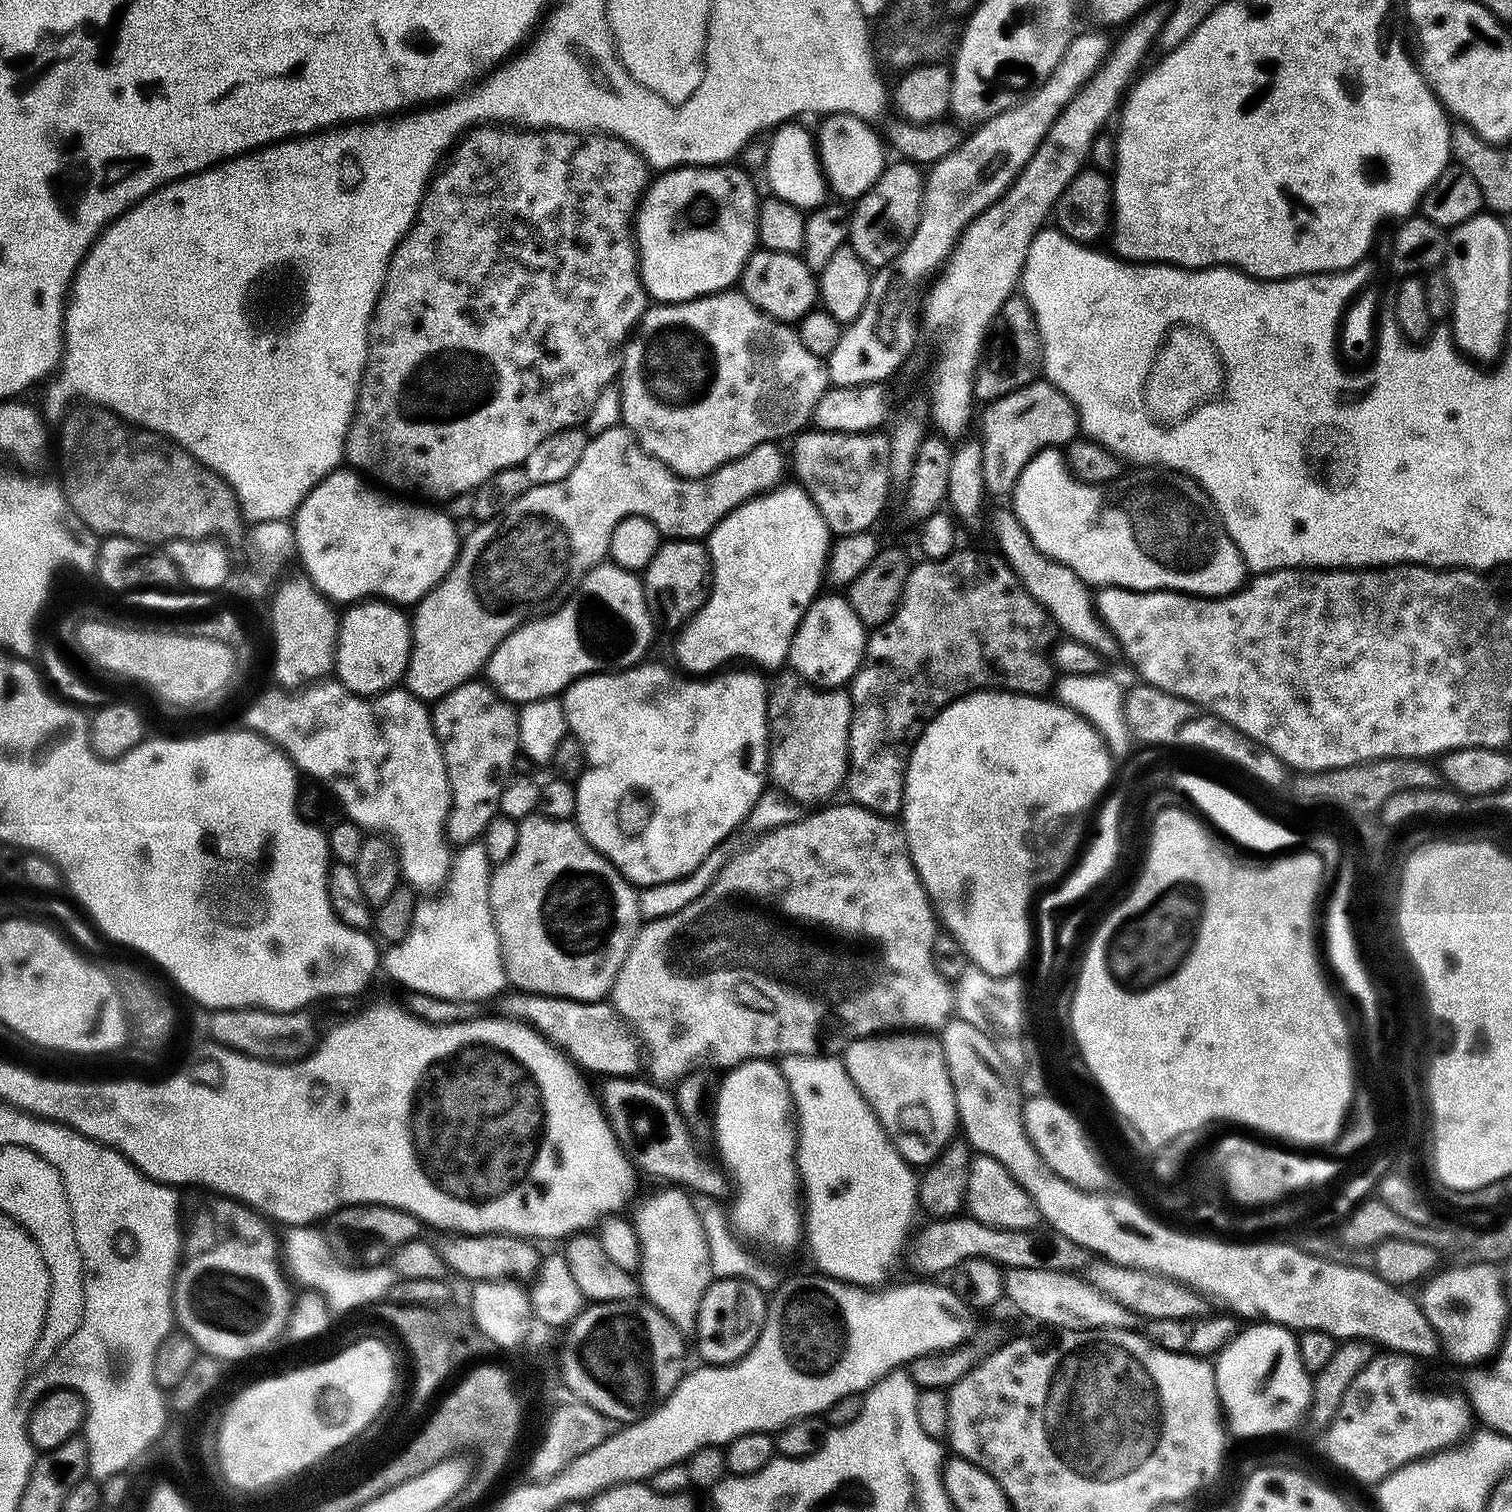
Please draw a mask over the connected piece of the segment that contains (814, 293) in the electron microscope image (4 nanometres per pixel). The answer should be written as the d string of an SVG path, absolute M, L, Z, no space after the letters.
M760 248L746 262L738 281L739 291L755 308L782 324L795 325L818 304L818 276L795 252Z

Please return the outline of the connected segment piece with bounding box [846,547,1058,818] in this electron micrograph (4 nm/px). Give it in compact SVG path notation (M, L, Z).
M961 547L959 550L951 552L946 558L941 560L921 559L920 564L913 563L908 569L906 586L902 590L900 604L896 607L896 612L885 622L879 624L877 628L871 629L864 645L864 660L860 663L860 669L852 676L850 681L850 695L852 698L852 729L848 735L848 774L846 777L846 792L850 795L851 803L859 804L861 808L876 812L879 816L895 817L904 806L904 775L908 769L908 758L912 754L912 746L916 739L923 732L925 724L943 710L948 704L953 704L956 700L961 700L964 696L971 696L973 692L981 690L1003 690L1005 692L1015 692L1017 694L1027 694L1030 696L1040 696L1053 687L1058 673L1052 666L1050 655L1054 641L1058 632L1052 620L1048 617L1048 612L1040 603L1024 589L1022 582L1014 574L1014 570L1004 561L1003 556L993 554L993 556L979 556L970 549Z

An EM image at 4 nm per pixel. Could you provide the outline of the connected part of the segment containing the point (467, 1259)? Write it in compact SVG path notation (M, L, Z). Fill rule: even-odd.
M493 1232L487 1236L465 1236L444 1234L434 1247L442 1258L445 1269L467 1282L482 1280L514 1280L528 1282L540 1268L541 1253L536 1253L537 1245L518 1236L506 1236L503 1232Z

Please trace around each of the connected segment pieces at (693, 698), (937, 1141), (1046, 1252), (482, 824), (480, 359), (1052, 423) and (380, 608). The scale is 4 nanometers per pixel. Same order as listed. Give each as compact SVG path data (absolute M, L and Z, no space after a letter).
M641 662L623 670L609 670L603 674L582 676L573 684L568 685L562 693L568 731L578 738L578 742L582 742L584 751L584 773L581 774L579 780L575 781L576 814L574 823L581 834L592 843L593 848L600 851L633 886L640 888L649 888L655 884L681 880L683 876L688 876L717 846L729 839L728 835L735 828L737 831L743 825L760 795L766 791L768 749L770 747L768 684L760 677L763 675L759 671L751 670L752 672L738 674L721 671L719 674L709 675L707 678L689 678L679 671L671 672L664 664L648 663Z
M900 1030L895 1034L877 1034L853 1040L842 1053L842 1059L854 1086L872 1108L886 1135L900 1152L901 1157L912 1166L927 1166L953 1139L958 1128L956 1099L942 1054L939 1039L932 1034L917 1034L912 1030Z
M961 1214L959 1216L950 1216L947 1220L933 1219L932 1224L928 1224L916 1237L913 1235L906 1244L906 1254L908 1252L908 1264L916 1272L921 1272L921 1277L936 1278L939 1272L945 1274L951 1273L962 1262L966 1262L975 1256L985 1256L988 1260L999 1264L1001 1269L1010 1268L1037 1268L1038 1270L1054 1270L1055 1272L1075 1273L1077 1270L1083 1269L1089 1263L1089 1253L1085 1252L1082 1246L1078 1246L1074 1242L1070 1242L1070 1238L1062 1238L1062 1234L1052 1232L1044 1236L1040 1241L1036 1241L1032 1237L1031 1231L1016 1231L1014 1229L996 1228L994 1225L986 1225L982 1221L978 1221L969 1214Z
M473 678L435 701L430 715L432 729L446 762L452 795L447 839L456 846L477 843L486 826L490 826L490 818L498 815L502 790L514 772L512 763L518 757L520 747L517 709L497 694L491 684Z
M477 126L465 132L451 149L450 159L433 175L428 188L424 191L423 198L420 199L416 221L409 226L407 234L394 250L388 263L384 289L380 291L380 297L376 299L376 309L372 311L372 321L368 327L368 360L364 364L364 373L360 379L360 393L356 395L356 410L352 414L352 420L348 423L348 433L344 439L344 460L347 463L352 463L349 465L355 471L371 478L377 485L383 486L385 489L393 488L393 490L388 489L393 493L421 492L428 499L425 501L440 502L436 500L441 500L441 502L447 502L456 495L479 488L482 482L486 482L494 474L498 474L498 470L523 465L525 458L530 454L530 450L534 450L534 446L538 446L538 442L542 442L550 434L554 434L558 430L581 427L587 421L602 390L605 390L619 377L622 349L650 307L650 297L648 291L644 289L644 283L640 277L640 258L636 250L634 235L636 209L639 208L640 197L647 190L649 183L650 169L648 163L630 145L622 142L616 136L606 136L599 132L563 132L557 128L521 130L516 126Z
M1044 378L991 401L985 408L979 435L984 442L982 470L989 497L1011 497L1022 470L1043 448L1059 449L1077 439L1080 432L1080 419L1070 398Z
M379 598L343 609L336 630L335 679L357 696L379 696L403 681L412 649L412 625L405 609Z

